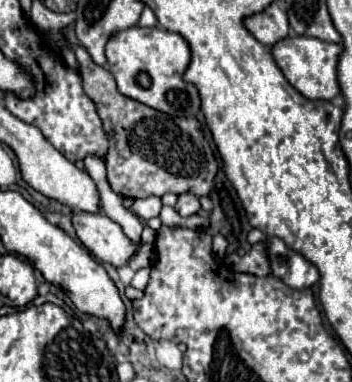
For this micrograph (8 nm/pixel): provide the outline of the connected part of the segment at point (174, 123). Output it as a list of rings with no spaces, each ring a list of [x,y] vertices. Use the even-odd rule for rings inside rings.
[[[67,40],[65,44],[77,56],[83,90],[95,102],[99,118],[111,120],[109,152],[105,154],[105,164],[107,182],[113,192],[125,198],[163,196],[167,192],[211,196],[215,190],[213,178],[217,174],[217,160],[209,142],[205,140],[201,124],[195,118],[175,118],[123,96],[115,88],[113,74],[107,68],[97,66],[83,46],[71,44]]]

